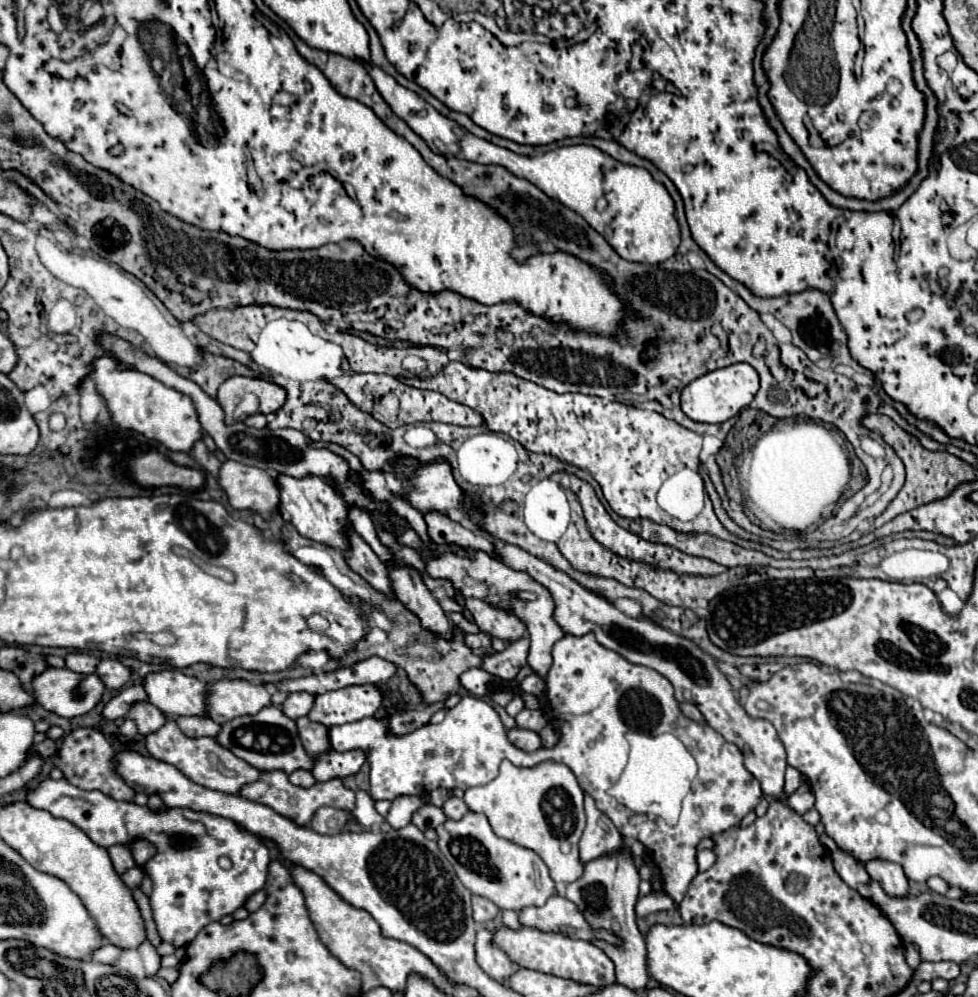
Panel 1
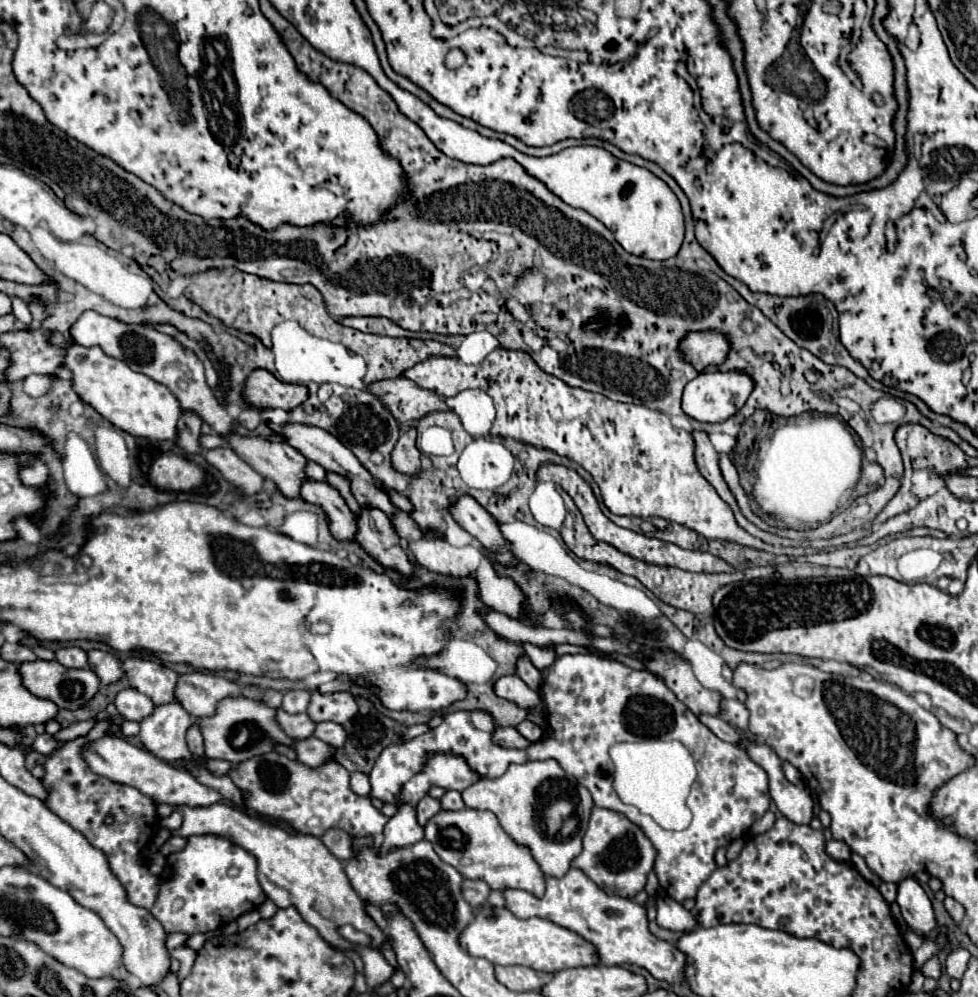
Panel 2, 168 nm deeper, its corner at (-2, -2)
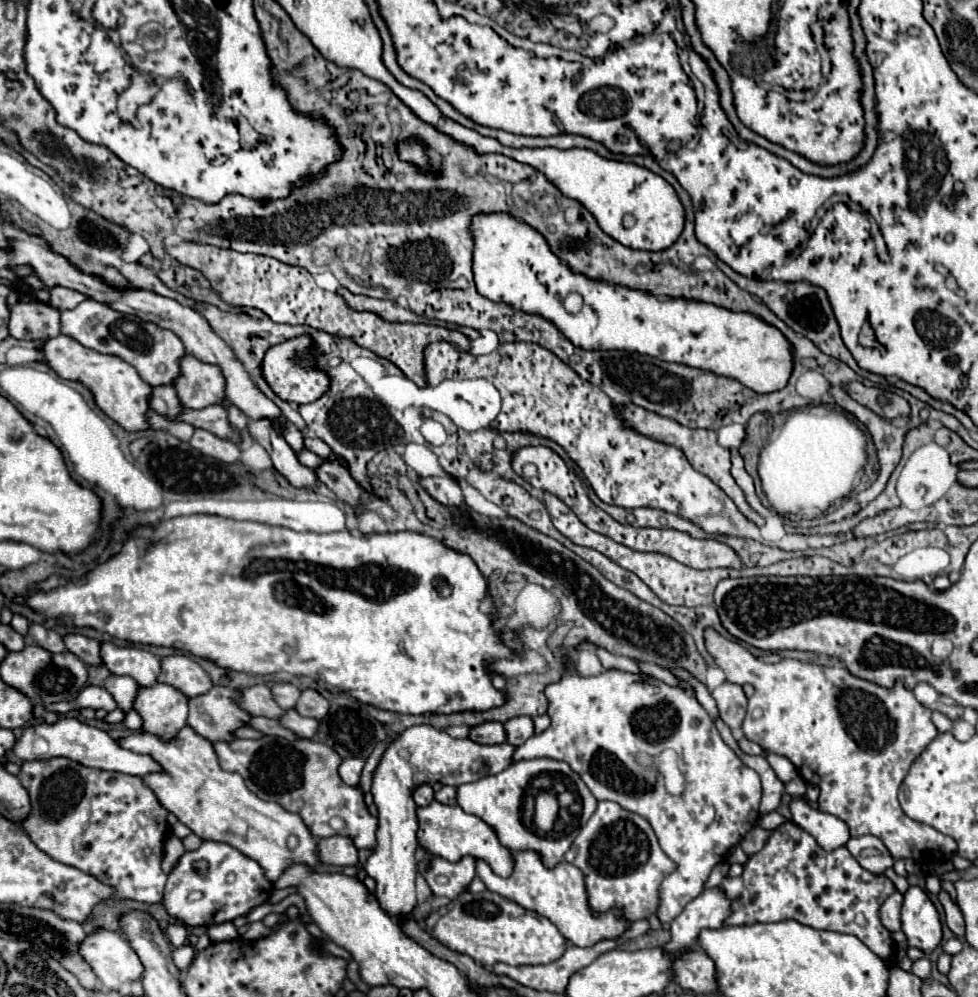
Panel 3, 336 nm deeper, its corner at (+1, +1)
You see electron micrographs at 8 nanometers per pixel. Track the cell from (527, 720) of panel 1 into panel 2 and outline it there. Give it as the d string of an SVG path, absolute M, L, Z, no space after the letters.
M525 719L525 721L521 721L519 725L517 725L517 731L525 737L525 739L529 739L529 741L539 741L541 737L543 737L543 733L545 733L545 729L541 727L541 725L537 725L537 723L533 723L533 721L529 721L529 719Z

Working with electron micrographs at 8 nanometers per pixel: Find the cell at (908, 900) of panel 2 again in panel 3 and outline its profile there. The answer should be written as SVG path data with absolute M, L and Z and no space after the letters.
M910 886L904 894L902 932L906 934L908 946L922 950L926 956L936 950L942 940L942 924L938 910L930 902L926 892L918 886Z

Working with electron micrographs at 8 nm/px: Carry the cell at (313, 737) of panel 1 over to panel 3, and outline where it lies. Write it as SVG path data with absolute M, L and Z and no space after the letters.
M264 684L248 686L238 692L240 692L240 698L236 700L236 704L254 716L266 716L266 718L278 720L284 714L284 710L272 700L270 688Z

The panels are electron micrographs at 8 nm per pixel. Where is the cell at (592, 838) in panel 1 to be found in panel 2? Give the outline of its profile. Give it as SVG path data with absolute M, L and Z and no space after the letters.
M593 807L589 827L583 837L583 851L573 859L571 867L581 869L599 889L609 895L633 897L645 887L647 873L653 869L653 861L655 849L637 825L615 811Z

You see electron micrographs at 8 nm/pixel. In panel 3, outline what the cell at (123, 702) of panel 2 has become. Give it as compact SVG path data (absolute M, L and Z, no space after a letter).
M112 674L104 680L104 688L114 696L114 700L118 702L118 706L122 710L132 710L134 698L136 698L136 692L138 692L138 684L136 684L134 678Z

